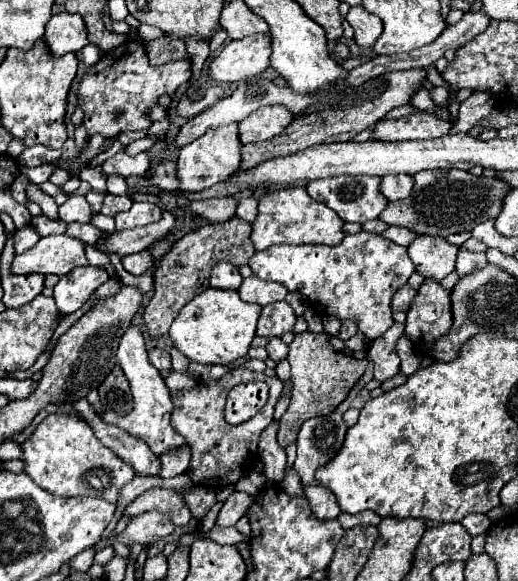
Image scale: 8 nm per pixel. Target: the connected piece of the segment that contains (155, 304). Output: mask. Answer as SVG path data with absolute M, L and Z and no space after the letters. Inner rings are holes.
M234 217L220 225L204 225L192 233L186 233L182 239L176 241L172 251L162 259L160 267L154 275L154 297L144 309L144 321L150 333L168 333L172 321L178 317L180 309L194 299L200 291L210 287L210 271L218 261L230 261L236 267L248 265L250 257L254 255L254 245L250 241L250 223ZM202 285L202 289L198 287Z

